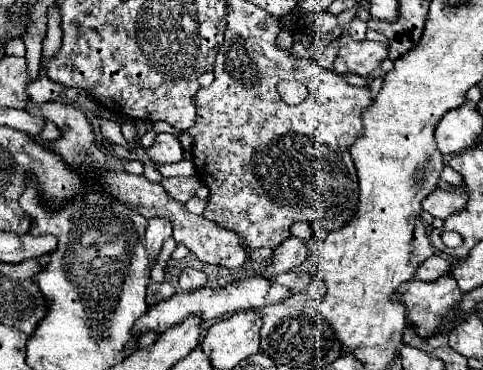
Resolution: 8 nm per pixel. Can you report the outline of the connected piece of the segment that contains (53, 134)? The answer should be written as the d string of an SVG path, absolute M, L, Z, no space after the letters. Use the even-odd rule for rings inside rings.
M46 121L43 131L37 136L31 136L31 139L36 143L45 143L57 140L60 138L60 131L53 122Z

